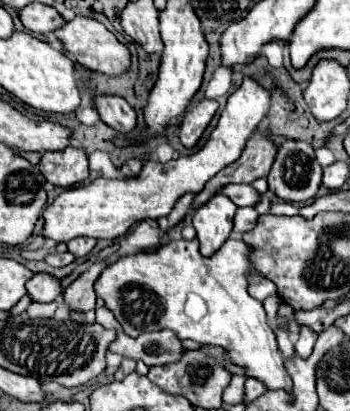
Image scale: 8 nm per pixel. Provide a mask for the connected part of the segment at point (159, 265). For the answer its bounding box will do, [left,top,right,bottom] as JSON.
[95,239,291,391]

